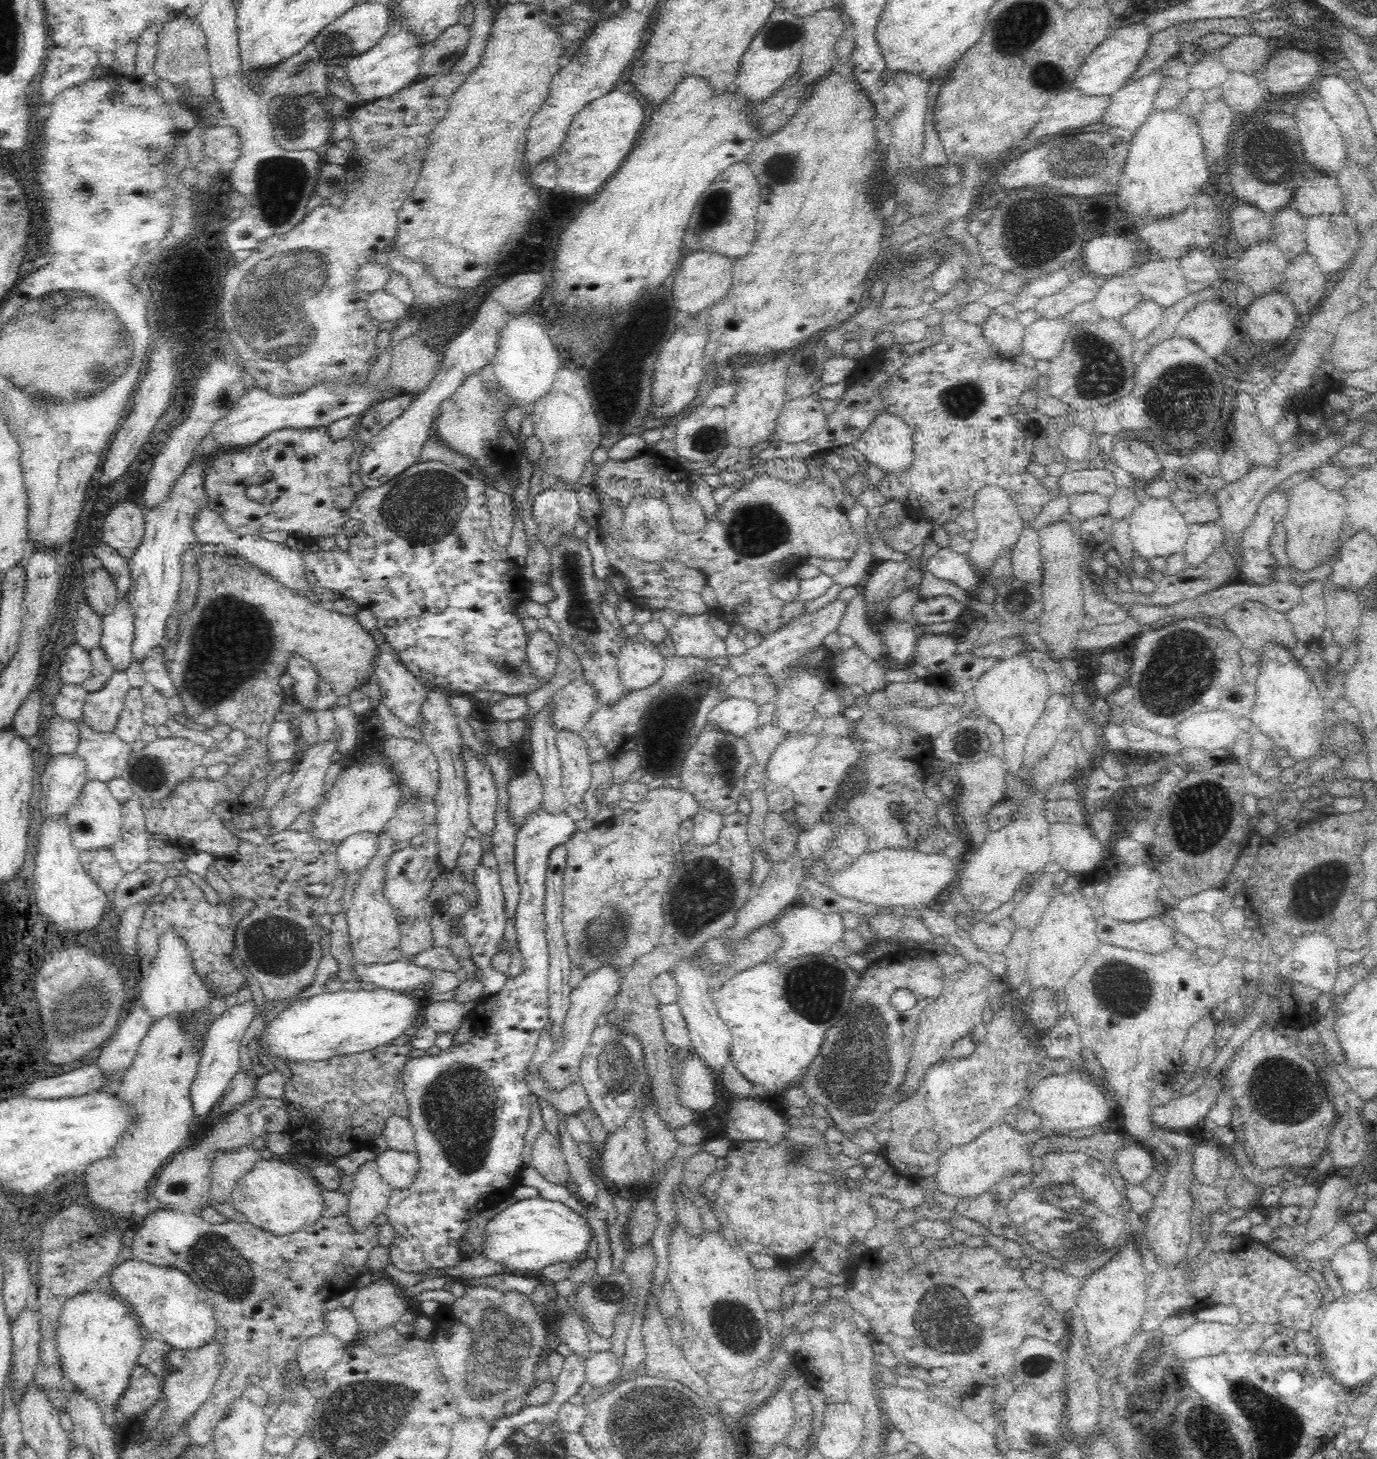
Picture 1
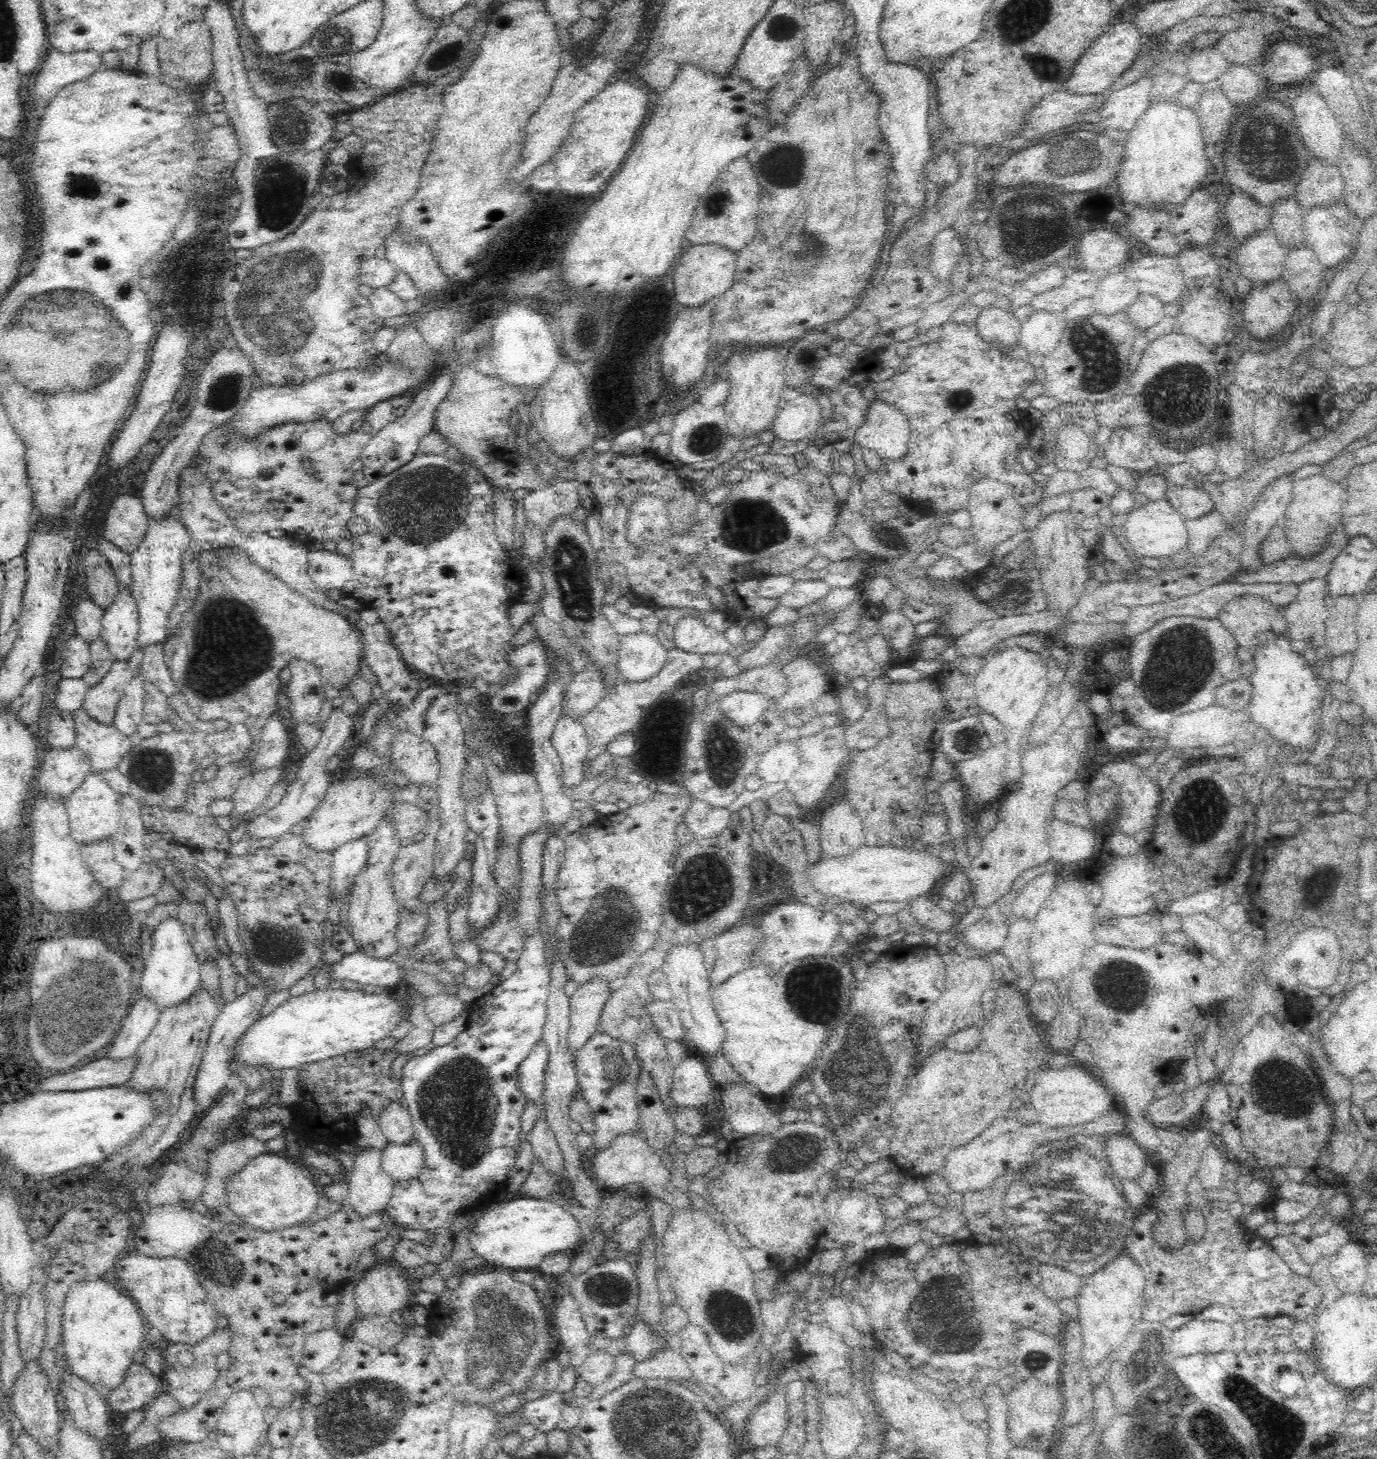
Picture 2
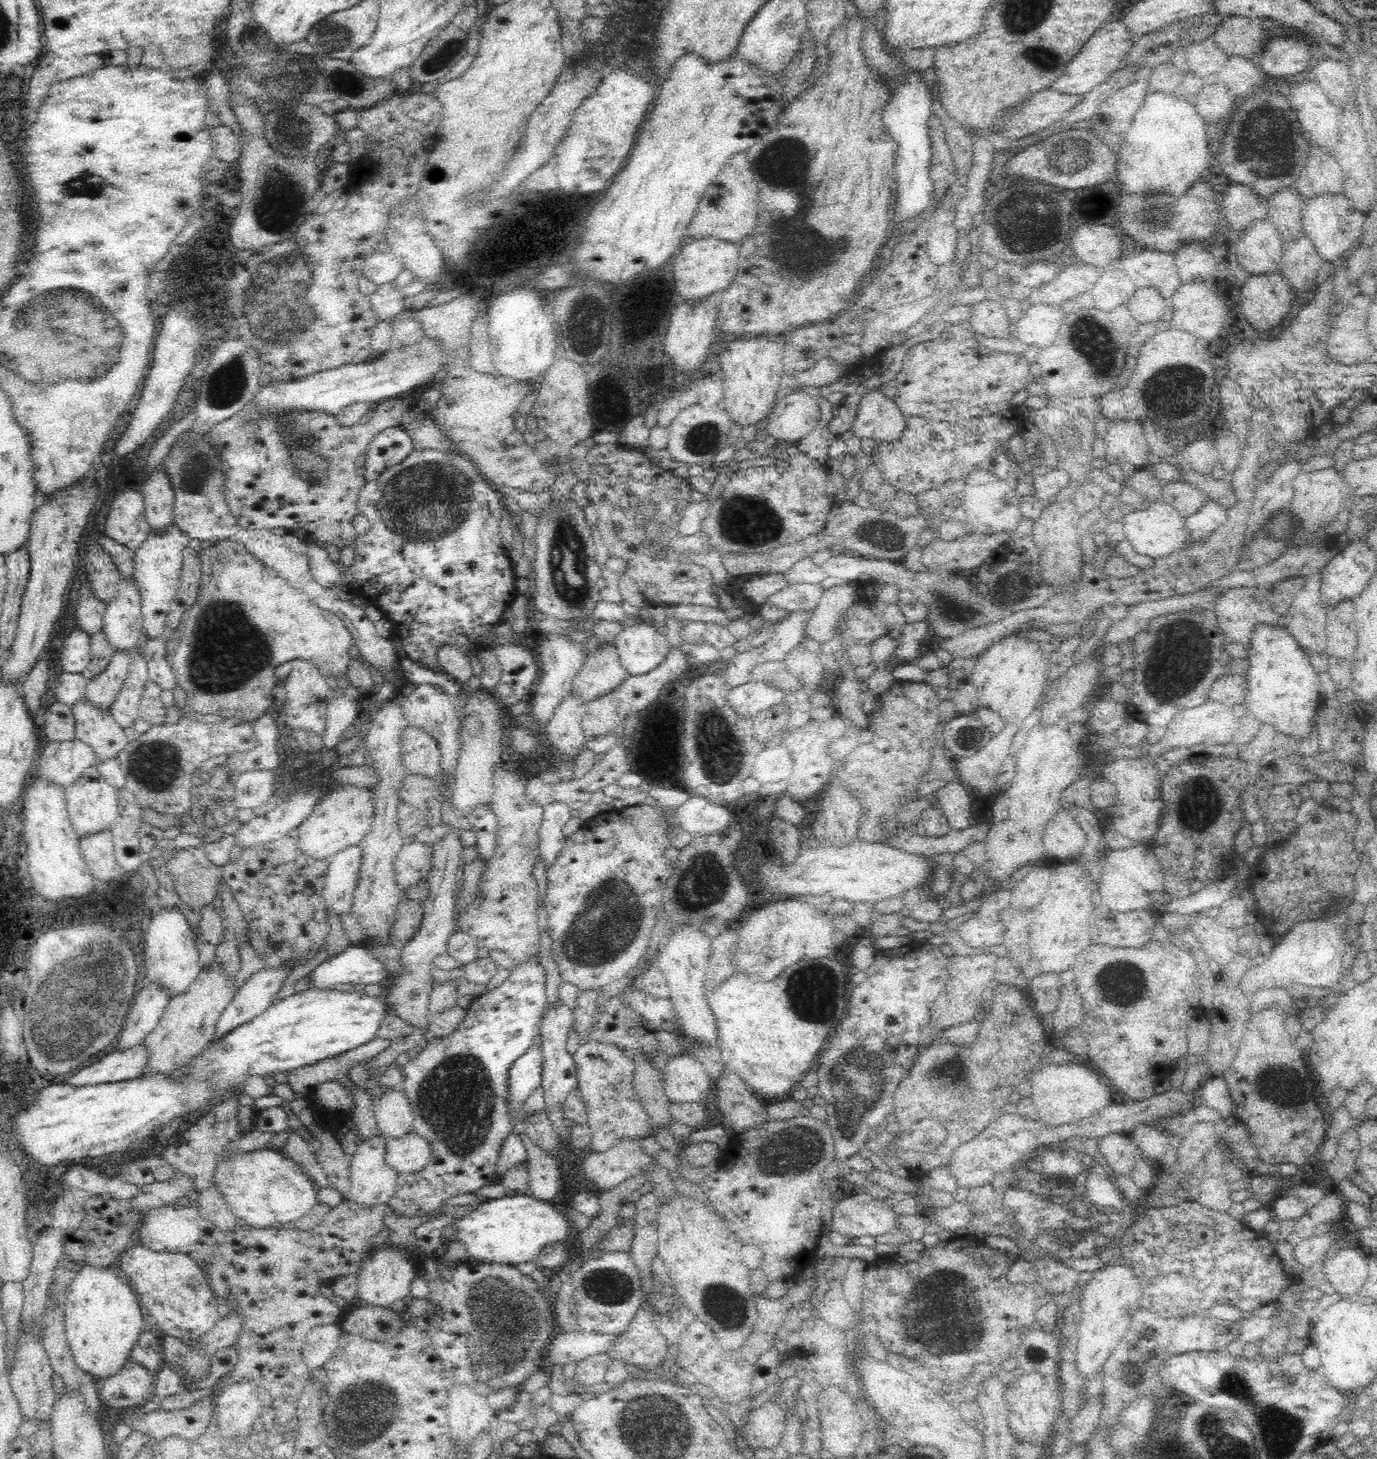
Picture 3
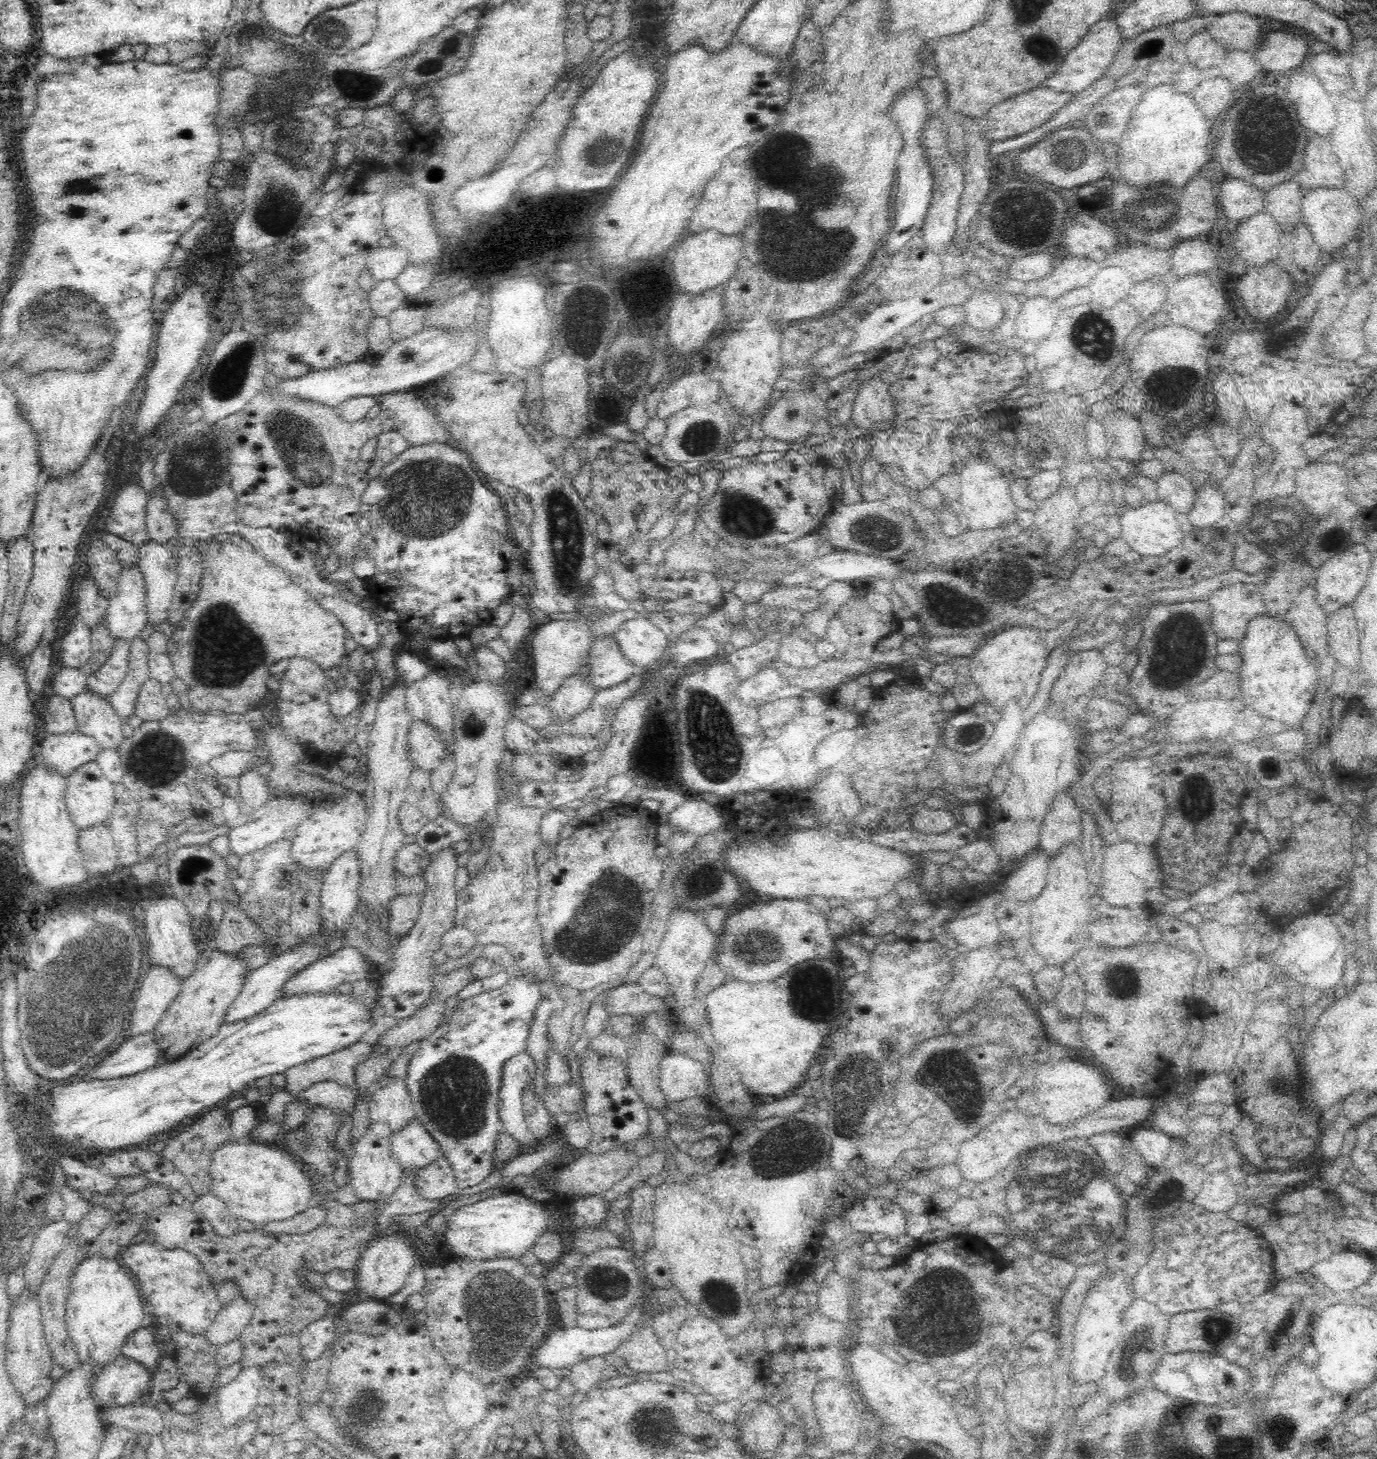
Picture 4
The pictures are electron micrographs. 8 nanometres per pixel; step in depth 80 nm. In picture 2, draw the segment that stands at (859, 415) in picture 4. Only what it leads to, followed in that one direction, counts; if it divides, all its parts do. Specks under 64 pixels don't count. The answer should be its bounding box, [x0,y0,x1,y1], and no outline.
[853,398,910,459]

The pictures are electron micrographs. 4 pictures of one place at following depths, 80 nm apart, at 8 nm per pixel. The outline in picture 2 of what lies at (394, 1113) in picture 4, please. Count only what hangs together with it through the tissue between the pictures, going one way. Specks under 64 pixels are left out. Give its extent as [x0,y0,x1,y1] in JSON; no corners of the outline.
[377,1100,415,1144]

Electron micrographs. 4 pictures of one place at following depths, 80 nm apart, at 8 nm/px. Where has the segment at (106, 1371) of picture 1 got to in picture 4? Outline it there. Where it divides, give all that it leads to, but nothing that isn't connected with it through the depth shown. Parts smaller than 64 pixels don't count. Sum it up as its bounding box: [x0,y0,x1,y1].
[66,1255,150,1369]

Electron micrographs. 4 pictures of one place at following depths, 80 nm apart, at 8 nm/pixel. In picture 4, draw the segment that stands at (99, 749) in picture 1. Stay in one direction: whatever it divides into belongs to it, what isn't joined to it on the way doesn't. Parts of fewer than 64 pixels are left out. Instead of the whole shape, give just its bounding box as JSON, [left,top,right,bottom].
[71,689,124,749]

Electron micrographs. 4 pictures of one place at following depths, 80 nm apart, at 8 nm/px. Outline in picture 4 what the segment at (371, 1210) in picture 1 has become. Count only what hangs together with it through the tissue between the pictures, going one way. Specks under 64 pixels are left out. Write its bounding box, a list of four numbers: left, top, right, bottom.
[349,1122,406,1202]

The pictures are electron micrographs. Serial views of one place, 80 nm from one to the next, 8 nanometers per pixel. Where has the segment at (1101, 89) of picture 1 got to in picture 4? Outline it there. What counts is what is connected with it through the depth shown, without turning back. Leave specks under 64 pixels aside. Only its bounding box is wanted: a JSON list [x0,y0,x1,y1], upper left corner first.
[1044,20,1125,94]

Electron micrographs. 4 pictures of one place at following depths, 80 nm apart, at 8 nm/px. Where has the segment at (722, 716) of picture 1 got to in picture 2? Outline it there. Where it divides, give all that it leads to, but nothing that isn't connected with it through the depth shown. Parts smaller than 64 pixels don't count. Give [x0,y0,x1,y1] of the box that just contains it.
[720,690,775,729]

